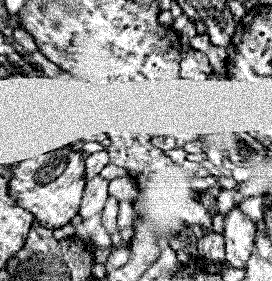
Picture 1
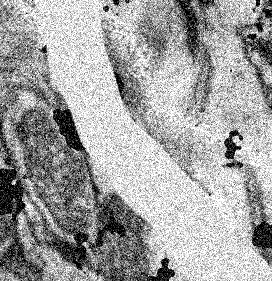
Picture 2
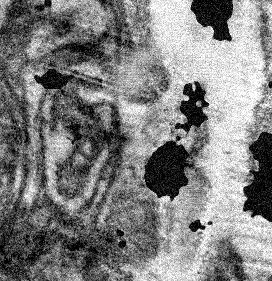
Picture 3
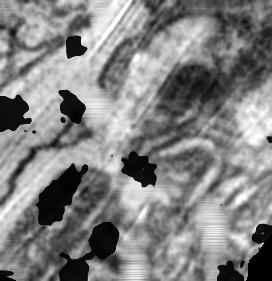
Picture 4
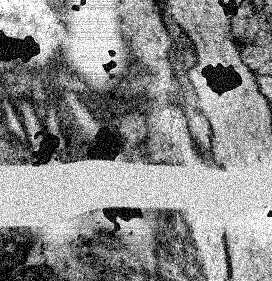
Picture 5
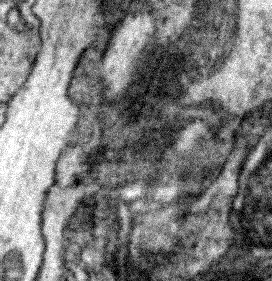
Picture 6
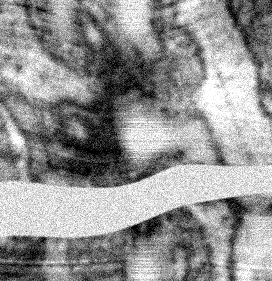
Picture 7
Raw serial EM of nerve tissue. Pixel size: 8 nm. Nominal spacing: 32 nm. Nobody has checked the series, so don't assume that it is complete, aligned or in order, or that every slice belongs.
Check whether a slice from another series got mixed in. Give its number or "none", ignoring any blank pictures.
1

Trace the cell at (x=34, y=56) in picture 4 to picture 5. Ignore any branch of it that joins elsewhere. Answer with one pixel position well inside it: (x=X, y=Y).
(x=268, y=83)

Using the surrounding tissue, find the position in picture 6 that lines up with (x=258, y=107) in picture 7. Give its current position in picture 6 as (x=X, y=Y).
(x=8, y=121)

